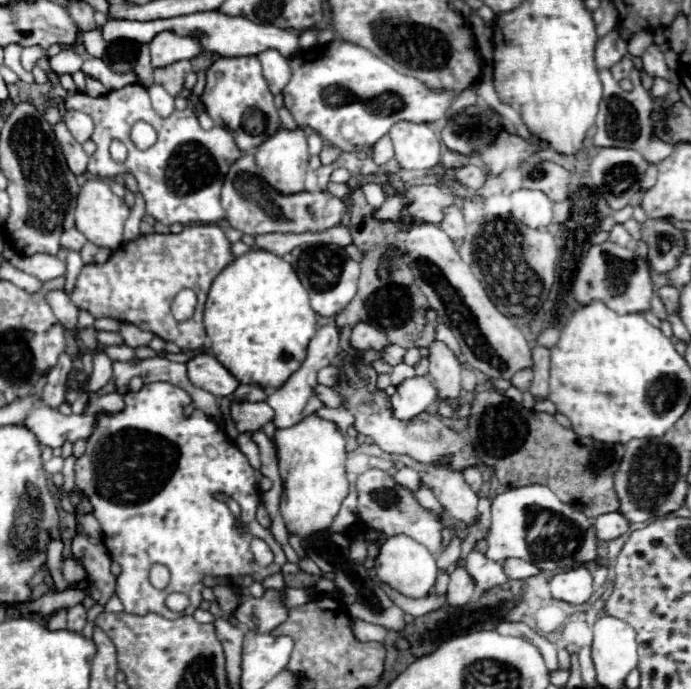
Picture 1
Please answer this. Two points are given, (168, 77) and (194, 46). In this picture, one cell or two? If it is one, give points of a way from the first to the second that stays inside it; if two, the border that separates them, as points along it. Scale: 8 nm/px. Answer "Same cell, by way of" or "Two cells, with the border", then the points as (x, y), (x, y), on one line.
Two cells, with the border (153, 68), (164, 68), (168, 67), (168, 65), (173, 65), (178, 61), (190, 60)

